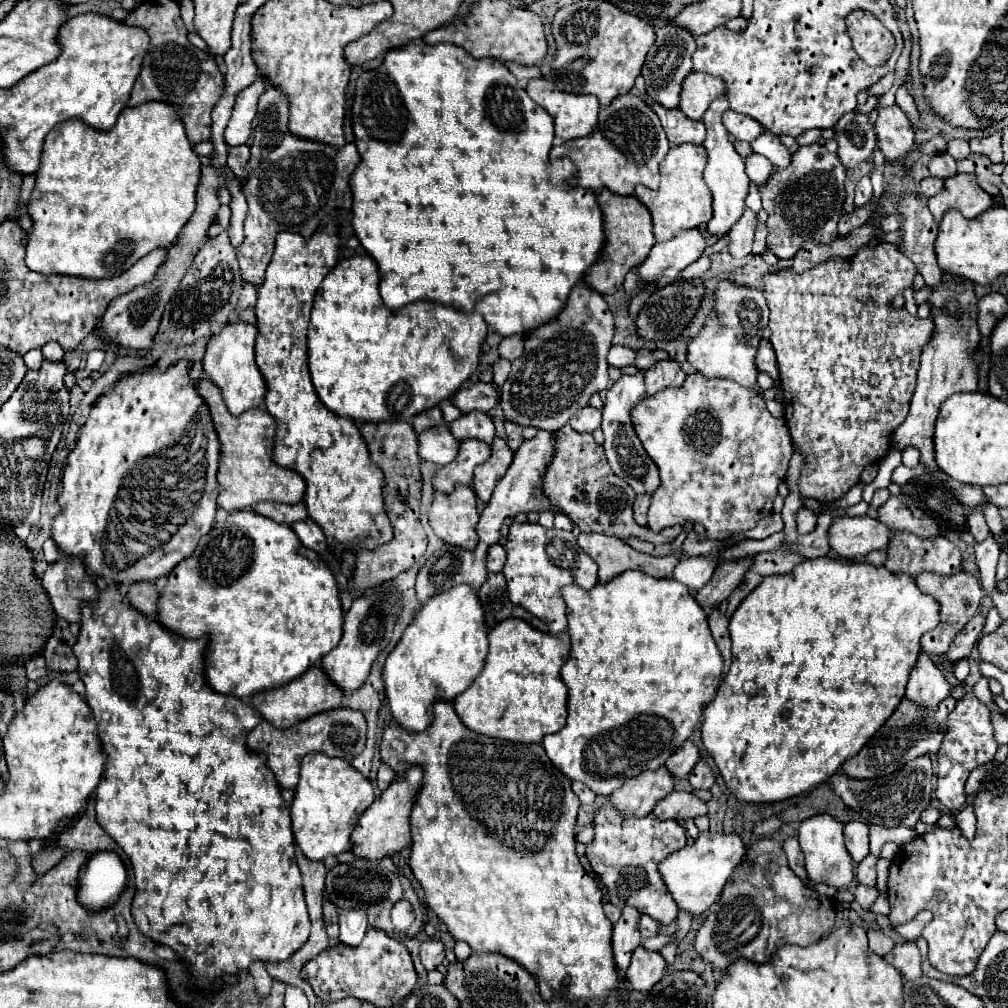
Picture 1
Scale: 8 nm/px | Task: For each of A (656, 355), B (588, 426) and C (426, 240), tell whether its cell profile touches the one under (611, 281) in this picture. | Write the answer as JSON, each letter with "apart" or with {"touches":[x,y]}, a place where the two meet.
{"A":"apart","B":"apart","C":{"touches":[604,235]}}

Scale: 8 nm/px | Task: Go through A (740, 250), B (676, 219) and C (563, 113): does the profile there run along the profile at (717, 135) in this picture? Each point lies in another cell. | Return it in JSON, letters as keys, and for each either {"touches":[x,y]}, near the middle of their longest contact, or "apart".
{"A":{"touches":[737,220]},"B":{"touches":[707,183]},"C":"apart"}

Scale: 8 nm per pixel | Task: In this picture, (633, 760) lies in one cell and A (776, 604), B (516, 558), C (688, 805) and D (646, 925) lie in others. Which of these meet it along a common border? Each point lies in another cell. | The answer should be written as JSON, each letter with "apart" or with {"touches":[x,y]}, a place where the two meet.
{"A":{"touches":[711,699]},"B":{"touches":[564,600]},"C":"apart","D":"apart"}

